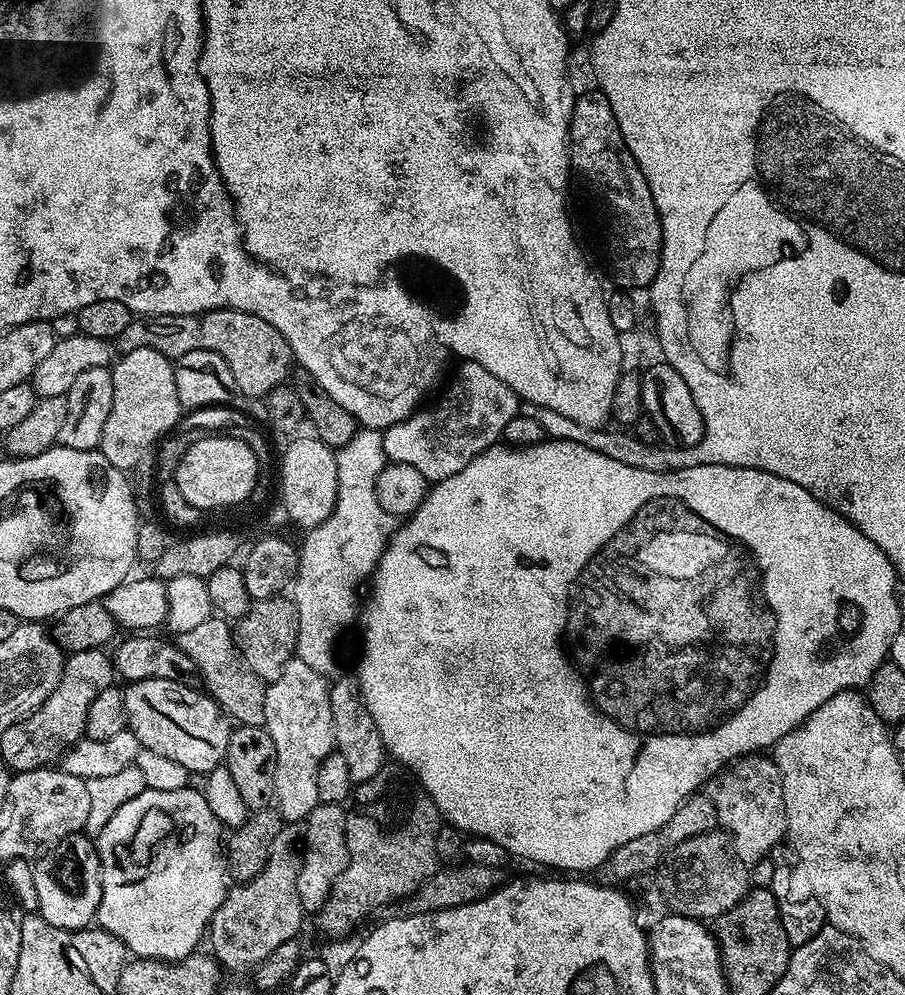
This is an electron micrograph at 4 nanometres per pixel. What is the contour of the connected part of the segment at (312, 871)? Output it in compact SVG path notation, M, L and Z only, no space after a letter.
M319 803L302 824L302 855L298 870L298 898L305 913L315 914L326 902L338 874L346 870L348 843L346 842L347 811L339 804Z

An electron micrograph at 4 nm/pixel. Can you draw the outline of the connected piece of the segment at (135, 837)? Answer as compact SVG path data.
M192 786L182 790L150 790L146 788L144 792L130 799L124 806L118 807L114 816L110 818L110 822L102 827L100 834L94 840L96 853L100 859L100 877L102 878L102 898L96 911L95 923L111 936L116 936L133 957L141 960L181 960L197 951L201 947L200 940L202 944L205 939L206 929L212 916L218 910L218 906L222 906L224 893L230 887L230 880L226 875L226 856L222 851L222 836L220 840L222 825L218 822L218 818L214 818L214 810L210 810L210 806L206 806L203 791L196 789L195 792L194 788Z

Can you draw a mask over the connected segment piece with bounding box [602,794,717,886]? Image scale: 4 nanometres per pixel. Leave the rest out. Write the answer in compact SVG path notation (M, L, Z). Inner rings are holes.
M693 794L686 797L679 806L670 814L666 822L658 830L650 830L650 834L641 834L639 838L630 838L626 846L618 846L614 854L610 854L602 865L603 879L609 885L623 885L623 880L632 880L635 876L644 876L655 873L660 863L678 846L678 842L686 842L686 838L694 838L698 834L706 834L717 827L716 807L710 802L707 794Z

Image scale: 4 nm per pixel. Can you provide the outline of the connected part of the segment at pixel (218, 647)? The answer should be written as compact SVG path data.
M219 614L206 618L194 630L186 630L175 637L177 648L194 662L195 673L204 679L203 687L216 705L224 711L237 725L258 726L262 728L266 722L266 684L265 681L250 670L250 666L242 658L236 645L234 628L229 621Z

